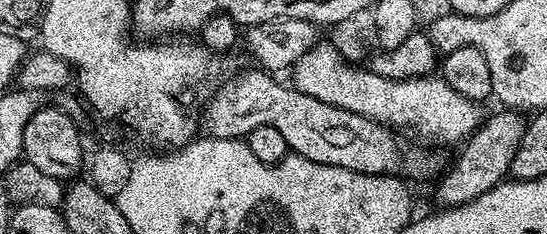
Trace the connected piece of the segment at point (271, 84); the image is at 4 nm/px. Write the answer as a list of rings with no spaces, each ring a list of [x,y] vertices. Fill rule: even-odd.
[[[265,70],[242,72],[231,78],[227,84],[218,88],[218,93],[210,100],[206,108],[205,135],[233,140],[245,138],[256,126],[276,126],[284,137],[287,149],[295,156],[303,156],[312,162],[341,166],[353,172],[363,172],[369,176],[381,176],[395,171],[398,164],[398,140],[391,129],[384,124],[377,124],[364,114],[356,114],[352,110],[344,110],[340,106],[328,106],[328,102],[320,102],[320,98],[312,98],[312,94],[304,94],[289,83],[281,84],[277,75]]]

